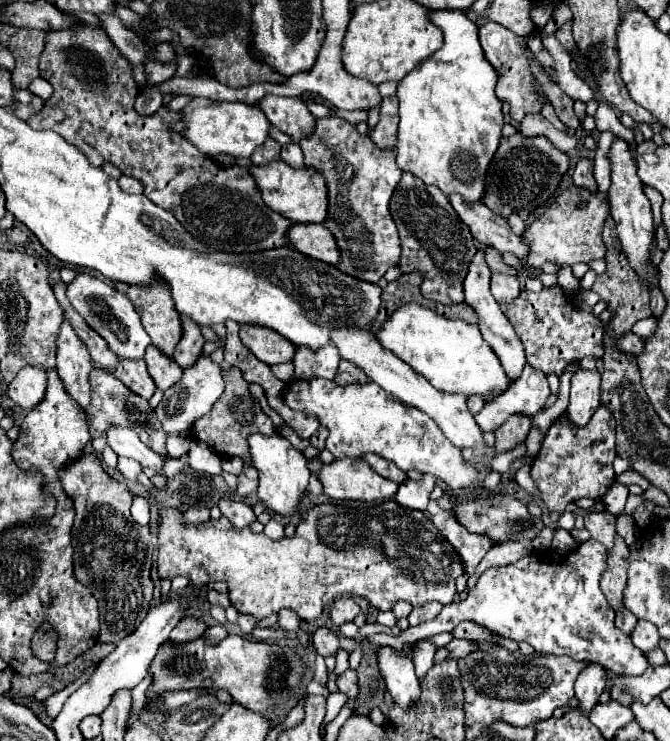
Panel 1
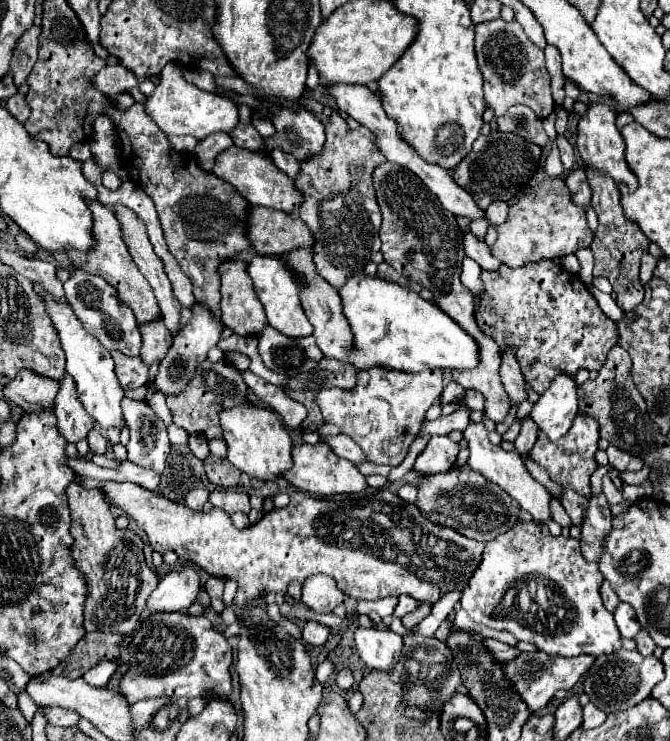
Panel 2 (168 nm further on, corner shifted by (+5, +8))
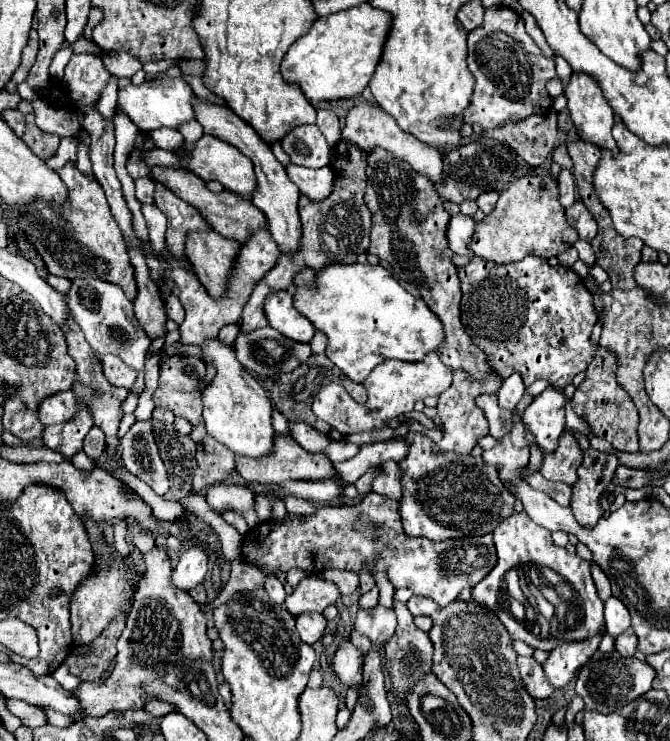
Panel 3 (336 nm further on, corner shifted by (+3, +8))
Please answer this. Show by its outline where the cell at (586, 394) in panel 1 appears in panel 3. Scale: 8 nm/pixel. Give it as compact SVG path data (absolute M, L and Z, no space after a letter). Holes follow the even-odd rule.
M548 387L538 397L534 397L532 405L528 405L522 413L526 429L532 433L534 443L544 453L552 453L558 445L560 435L564 433L564 401L566 399L562 391Z

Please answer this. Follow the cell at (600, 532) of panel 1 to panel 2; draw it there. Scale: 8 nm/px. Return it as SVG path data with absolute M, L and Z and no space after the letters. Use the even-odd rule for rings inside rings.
M566 489L560 497L560 503L564 505L566 513L570 515L572 519L572 525L582 525L582 517L586 515L586 505L588 505L588 499L586 497L580 497L576 491L570 491Z

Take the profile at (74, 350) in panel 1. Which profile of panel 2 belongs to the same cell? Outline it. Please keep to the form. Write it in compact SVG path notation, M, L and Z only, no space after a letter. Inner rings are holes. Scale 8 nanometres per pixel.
M64 375L60 383L58 397L54 399L54 413L58 417L58 429L64 439L70 443L78 443L88 435L94 425L94 419L82 409L78 401L78 393L74 389L74 381L70 375Z

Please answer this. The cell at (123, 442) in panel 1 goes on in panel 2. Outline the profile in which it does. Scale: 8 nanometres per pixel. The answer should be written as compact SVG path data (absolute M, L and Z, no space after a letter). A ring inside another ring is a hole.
M34 285L42 301L46 303L46 311L52 317L54 327L58 329L58 337L62 341L62 349L66 353L66 371L74 377L76 387L78 387L78 397L84 405L84 409L94 417L98 427L102 431L108 429L122 429L124 427L124 417L122 417L122 407L120 401L124 397L124 389L118 385L118 377L114 373L114 359L106 347L100 345L98 339L94 339L90 333L84 331L82 323L76 319L72 313L70 305L60 305L56 303L40 285Z

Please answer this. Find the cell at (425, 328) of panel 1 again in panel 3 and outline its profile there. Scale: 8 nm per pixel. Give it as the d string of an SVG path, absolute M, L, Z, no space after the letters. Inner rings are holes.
M340 265L318 269L312 287L296 287L294 307L326 333L326 357L354 383L364 383L368 373L386 359L420 361L444 341L440 319L422 299L412 297L382 265Z

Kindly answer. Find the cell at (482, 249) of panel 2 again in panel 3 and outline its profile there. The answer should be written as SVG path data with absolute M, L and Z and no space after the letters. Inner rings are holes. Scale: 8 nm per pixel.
M462 213L450 215L448 227L446 227L446 237L448 237L448 247L458 253L458 255L468 255L472 257L468 249L468 241L474 235L474 219Z

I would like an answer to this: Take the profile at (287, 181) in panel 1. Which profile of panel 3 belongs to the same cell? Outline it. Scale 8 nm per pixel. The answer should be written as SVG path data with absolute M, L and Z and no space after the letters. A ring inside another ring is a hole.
M202 135L200 141L196 141L192 151L186 151L186 147L182 143L180 147L174 149L174 153L180 159L182 169L194 173L202 181L218 181L224 185L224 189L234 191L234 193L250 193L252 195L252 191L256 189L256 175L254 175L252 161L240 149L236 149L234 145L230 145L222 139L216 139L212 135Z

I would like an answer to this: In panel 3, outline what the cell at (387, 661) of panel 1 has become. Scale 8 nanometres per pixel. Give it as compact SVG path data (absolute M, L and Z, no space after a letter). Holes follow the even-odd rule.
M376 605L372 609L358 609L354 627L360 633L368 635L374 647L382 649L396 631L396 615L392 609L386 609L382 605Z

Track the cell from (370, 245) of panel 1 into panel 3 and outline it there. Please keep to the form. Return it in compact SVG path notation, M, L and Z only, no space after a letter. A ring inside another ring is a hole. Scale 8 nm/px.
M340 141L334 147L334 153L332 153L332 169L336 171L334 191L328 199L320 203L312 203L304 195L300 197L300 203L298 203L298 213L300 213L300 223L302 223L300 251L296 251L292 259L290 255L282 255L278 263L254 287L250 301L244 305L244 311L242 311L242 323L240 323L242 331L248 333L248 331L268 325L268 319L264 315L264 299L276 291L290 291L290 281L300 269L304 267L320 269L328 263L356 263L356 255L366 253L368 243L370 243L368 231L372 225L372 215L368 207L364 205L366 155L368 155L366 151L358 149L358 145L352 145L352 143Z

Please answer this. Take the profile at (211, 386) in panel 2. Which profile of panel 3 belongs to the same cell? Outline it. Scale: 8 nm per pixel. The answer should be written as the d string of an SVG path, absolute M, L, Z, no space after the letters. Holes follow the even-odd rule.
M168 357L160 363L160 383L154 393L154 403L160 407L170 407L174 415L188 419L192 425L202 423L202 395L196 385L202 381L206 365L198 357Z

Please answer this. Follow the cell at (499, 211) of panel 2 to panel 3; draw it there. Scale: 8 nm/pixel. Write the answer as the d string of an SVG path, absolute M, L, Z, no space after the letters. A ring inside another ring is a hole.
M488 191L488 193L482 193L482 195L476 199L478 207L480 207L484 213L492 211L492 209L494 209L494 205L496 205L496 201L498 201L498 193L496 193L496 191Z

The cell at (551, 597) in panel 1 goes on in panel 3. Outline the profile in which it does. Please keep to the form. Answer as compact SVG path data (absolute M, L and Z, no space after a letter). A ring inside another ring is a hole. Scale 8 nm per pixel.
M514 511L494 529L494 543L498 549L496 567L472 589L472 599L492 609L498 619L504 623L512 639L524 641L534 649L552 651L554 647L578 639L592 637L604 625L604 603L596 593L590 563L580 559L578 555L566 553L566 549L556 547L552 543L552 535L548 529L536 525L526 511Z

